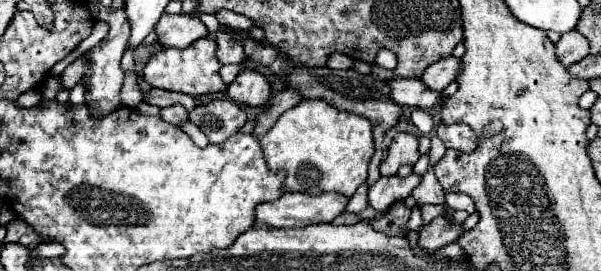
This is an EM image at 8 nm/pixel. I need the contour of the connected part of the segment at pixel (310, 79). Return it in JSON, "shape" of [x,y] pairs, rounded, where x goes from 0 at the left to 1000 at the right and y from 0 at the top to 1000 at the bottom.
{"shape":[[[408,140],[408,199],[418,221],[451,251],[454,273],[461,273],[464,288],[478,295],[478,310],[488,317],[491,332],[498,332],[504,347],[504,362],[534,362],[534,369],[544,369],[547,384],[557,384],[564,406],[591,413],[591,421],[617,443],[621,509],[624,509],[624,568],[621,568],[617,605],[612,613],[611,683],[616,694],[627,672],[627,657],[634,649],[631,642],[631,598],[637,583],[634,524],[641,509],[641,487],[651,480],[671,421],[671,399],[651,369],[651,332],[647,332],[644,295],[627,295],[617,273],[614,280],[597,273],[594,258],[547,258],[544,244],[541,251],[501,251],[498,244],[498,251],[481,251],[478,258],[478,221],[464,199],[464,185],[458,185],[454,170],[434,170],[431,155],[424,155],[418,140]]]}

